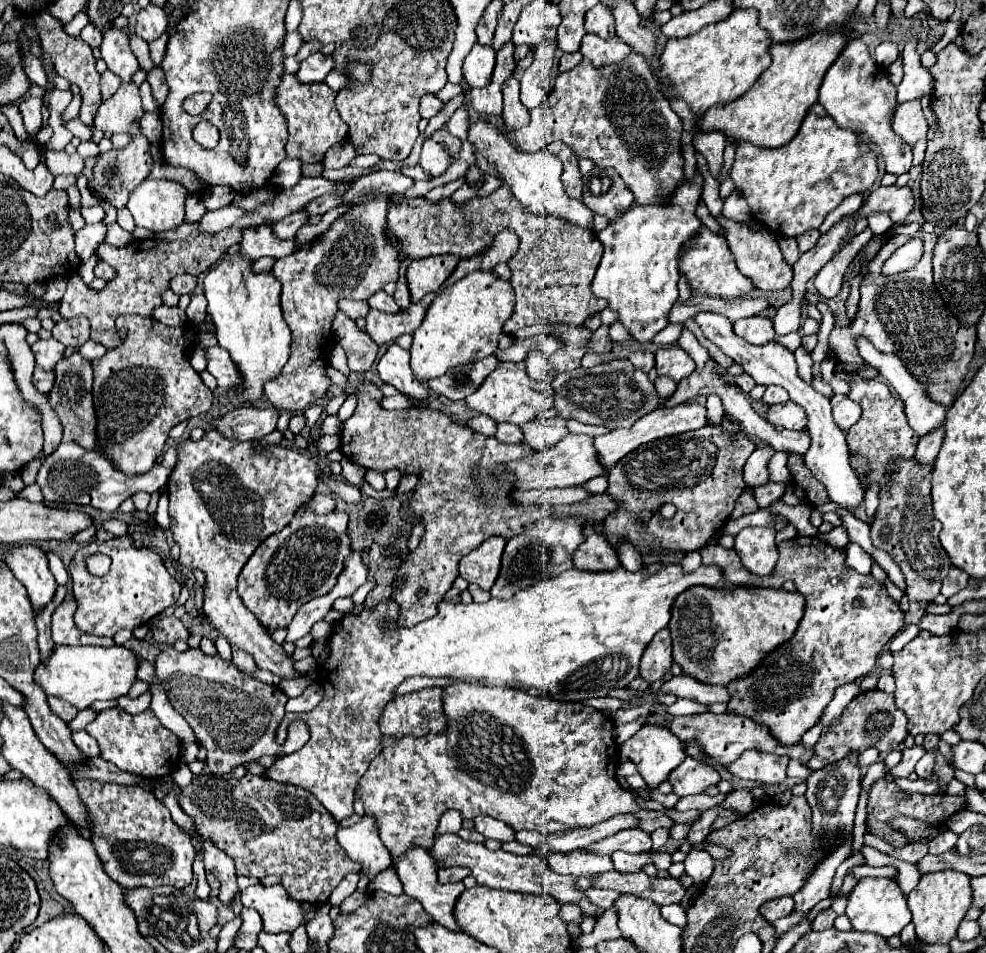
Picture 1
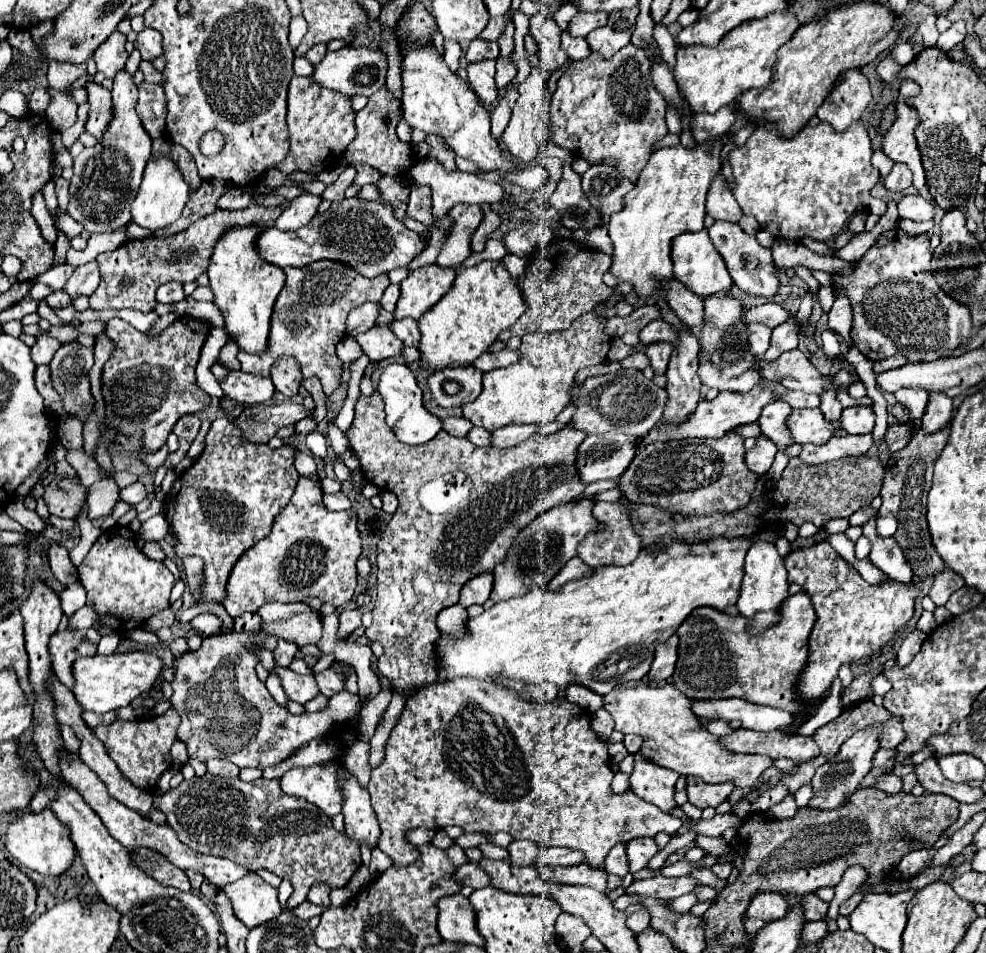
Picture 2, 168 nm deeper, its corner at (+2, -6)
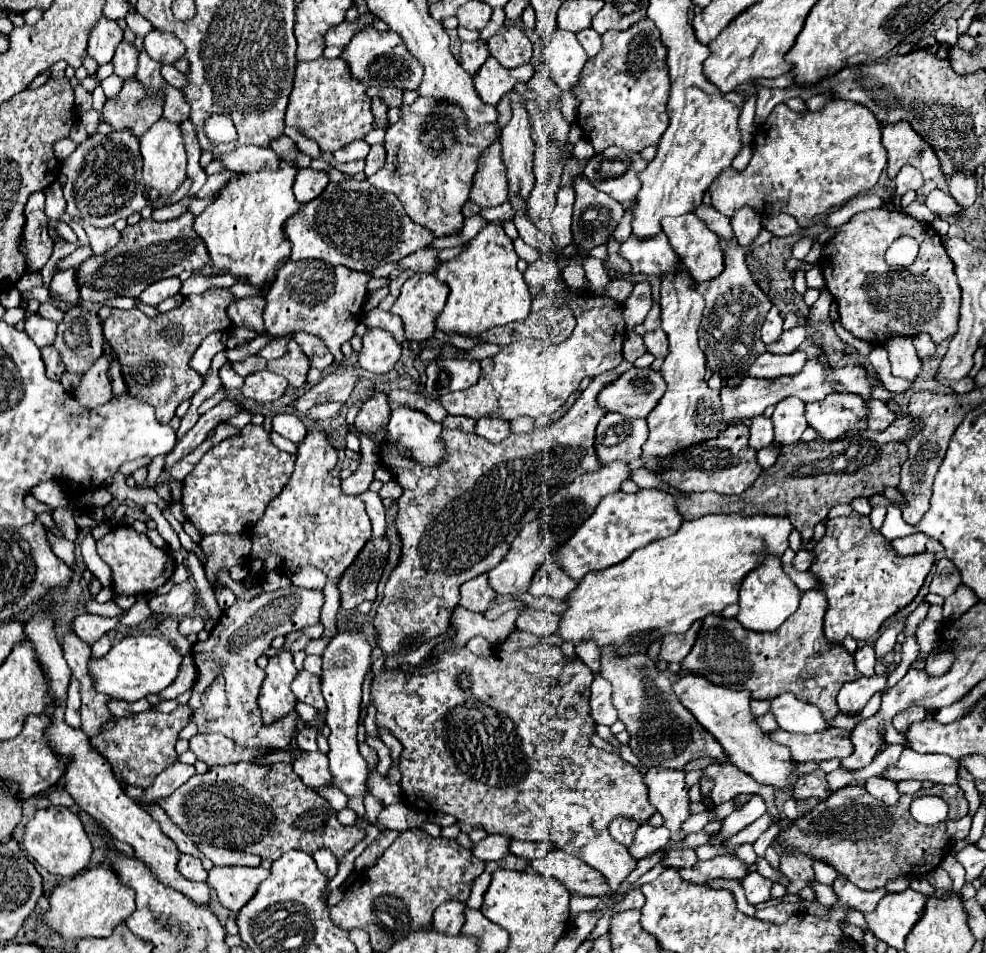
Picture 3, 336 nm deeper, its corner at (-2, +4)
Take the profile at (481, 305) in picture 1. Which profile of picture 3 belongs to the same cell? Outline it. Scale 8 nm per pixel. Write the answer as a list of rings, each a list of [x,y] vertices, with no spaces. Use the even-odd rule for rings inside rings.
[[[486,224],[458,258],[442,262],[436,270],[438,278],[450,288],[446,306],[438,314],[436,328],[446,336],[478,336],[494,326],[524,320],[532,308],[532,294],[522,272],[518,272],[516,262],[518,256],[504,228],[500,224]]]

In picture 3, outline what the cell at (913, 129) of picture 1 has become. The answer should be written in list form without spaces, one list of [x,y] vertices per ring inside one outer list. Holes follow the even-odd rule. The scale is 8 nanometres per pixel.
[[[906,120],[884,126],[882,146],[888,152],[890,178],[894,178],[904,164],[912,164],[914,168],[918,168],[924,180],[930,180],[940,172],[940,162],[934,150],[912,130]]]

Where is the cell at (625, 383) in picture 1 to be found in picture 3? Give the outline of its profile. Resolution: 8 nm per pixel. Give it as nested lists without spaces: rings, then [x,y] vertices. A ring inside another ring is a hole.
[[[632,366],[600,390],[596,402],[606,412],[618,412],[626,418],[646,418],[664,396],[664,378],[650,368]]]

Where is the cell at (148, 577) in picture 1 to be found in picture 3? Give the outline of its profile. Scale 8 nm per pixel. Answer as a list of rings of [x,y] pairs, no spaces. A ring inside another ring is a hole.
[[[114,526],[106,536],[98,540],[98,554],[112,570],[112,592],[114,596],[138,596],[146,592],[154,592],[162,584],[166,584],[174,574],[172,556],[156,548],[146,534],[136,532],[132,526]]]

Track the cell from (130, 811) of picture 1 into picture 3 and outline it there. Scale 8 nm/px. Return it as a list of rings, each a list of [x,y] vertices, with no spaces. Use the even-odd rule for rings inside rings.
[[[182,856],[178,862],[178,870],[184,878],[188,880],[196,880],[196,882],[204,882],[208,878],[208,872],[204,870],[202,862],[198,858],[192,856]]]

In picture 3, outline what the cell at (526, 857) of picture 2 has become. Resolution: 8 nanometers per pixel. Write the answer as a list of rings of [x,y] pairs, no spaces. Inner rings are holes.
[[[490,834],[486,836],[484,840],[480,840],[474,848],[472,848],[472,854],[484,862],[490,862],[490,860],[500,860],[504,854],[508,854],[508,842],[512,838],[504,838],[500,834]]]

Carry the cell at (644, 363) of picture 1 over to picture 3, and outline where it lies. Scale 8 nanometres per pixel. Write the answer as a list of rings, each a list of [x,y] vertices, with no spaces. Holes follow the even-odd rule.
[[[628,332],[626,334],[626,340],[624,340],[622,352],[624,352],[624,360],[628,360],[628,362],[634,362],[642,354],[646,354],[646,346],[644,346],[642,336],[638,336],[634,332]]]

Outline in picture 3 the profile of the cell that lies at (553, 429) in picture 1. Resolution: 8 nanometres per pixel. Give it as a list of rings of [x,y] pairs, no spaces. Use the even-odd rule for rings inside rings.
[[[480,418],[476,424],[476,434],[490,442],[500,442],[510,434],[510,422],[502,418]]]

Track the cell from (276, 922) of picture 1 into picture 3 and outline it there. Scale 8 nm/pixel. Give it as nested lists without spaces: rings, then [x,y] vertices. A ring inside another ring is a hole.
[[[214,866],[208,872],[208,884],[216,890],[218,900],[232,912],[240,912],[240,906],[256,894],[256,886],[268,878],[264,868],[244,868],[244,866]]]

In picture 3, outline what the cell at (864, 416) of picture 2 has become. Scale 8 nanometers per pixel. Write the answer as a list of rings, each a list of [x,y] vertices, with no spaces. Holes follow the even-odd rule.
[[[872,398],[872,402],[866,402],[866,406],[868,406],[868,428],[872,430],[884,430],[896,418],[894,412],[882,400]]]

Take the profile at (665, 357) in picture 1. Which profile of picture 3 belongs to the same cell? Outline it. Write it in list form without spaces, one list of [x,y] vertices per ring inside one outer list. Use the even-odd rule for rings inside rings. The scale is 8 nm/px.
[[[658,328],[654,332],[646,332],[644,342],[646,342],[646,348],[648,348],[650,354],[654,354],[656,358],[666,358],[666,354],[668,354],[668,338],[666,338],[662,328]]]

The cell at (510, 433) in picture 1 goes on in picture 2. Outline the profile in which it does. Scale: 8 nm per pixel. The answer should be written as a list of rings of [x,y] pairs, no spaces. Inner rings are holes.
[[[472,426],[466,438],[468,438],[472,444],[476,444],[476,446],[490,446],[490,436],[492,436],[492,434],[490,434],[486,428],[476,428],[476,426]]]

